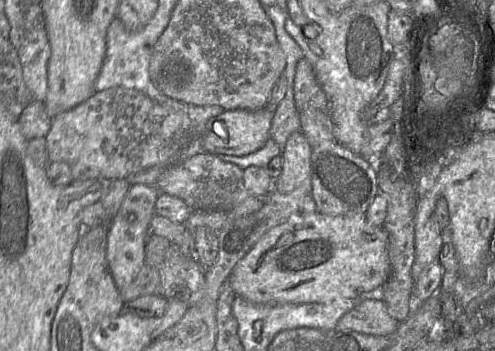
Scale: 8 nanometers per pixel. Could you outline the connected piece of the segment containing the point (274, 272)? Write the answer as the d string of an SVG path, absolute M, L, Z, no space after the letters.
M318 213L292 216L285 223L269 230L249 251L239 260L232 269L228 282L236 296L254 304L331 304L332 302L342 302L346 299L358 300L363 293L371 292L382 287L390 274L390 262L387 249L387 233L383 227L374 227L367 221L366 214L356 214L351 216L329 216Z

